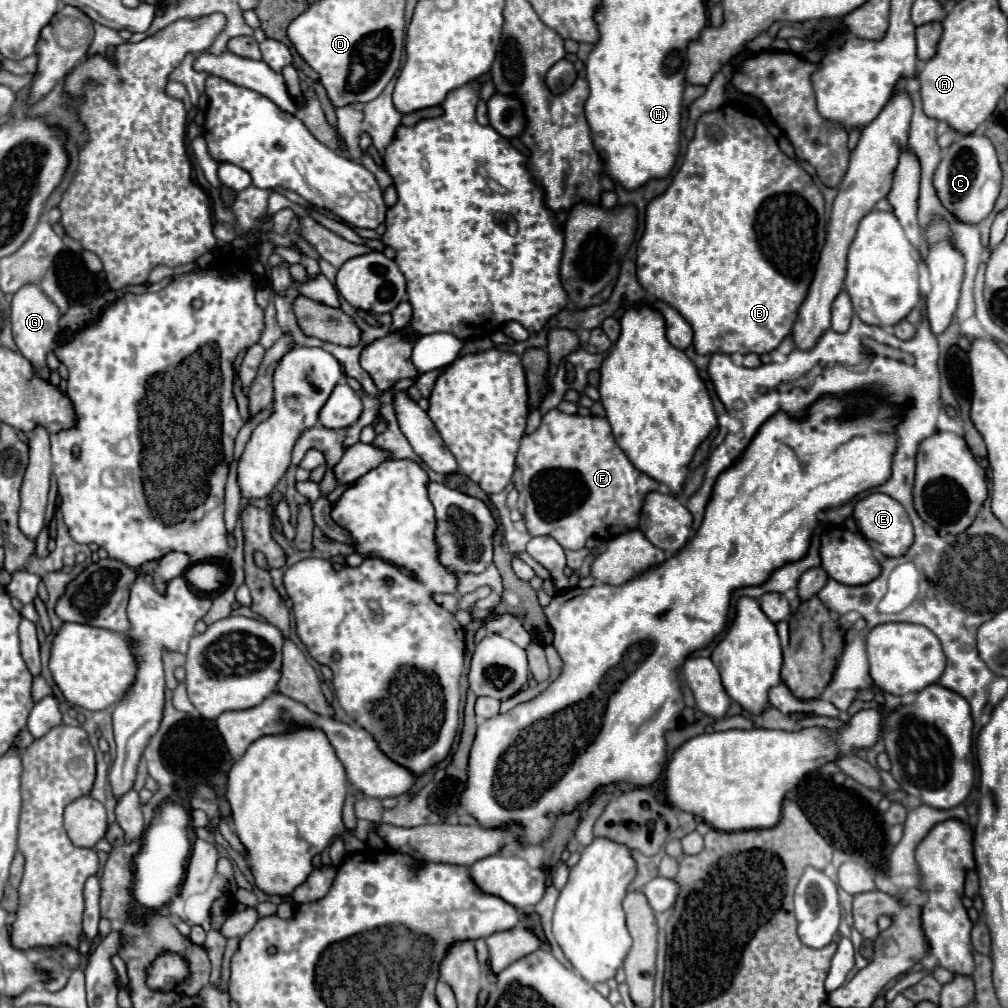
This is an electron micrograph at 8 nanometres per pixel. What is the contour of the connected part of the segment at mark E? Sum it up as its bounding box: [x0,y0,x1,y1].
[854,492,914,558]

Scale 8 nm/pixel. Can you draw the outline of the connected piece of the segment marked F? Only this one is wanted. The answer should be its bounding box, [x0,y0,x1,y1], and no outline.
[514,408,658,550]

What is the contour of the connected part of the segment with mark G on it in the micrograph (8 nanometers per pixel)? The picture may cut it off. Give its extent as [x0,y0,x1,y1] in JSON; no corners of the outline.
[10,284,62,372]

